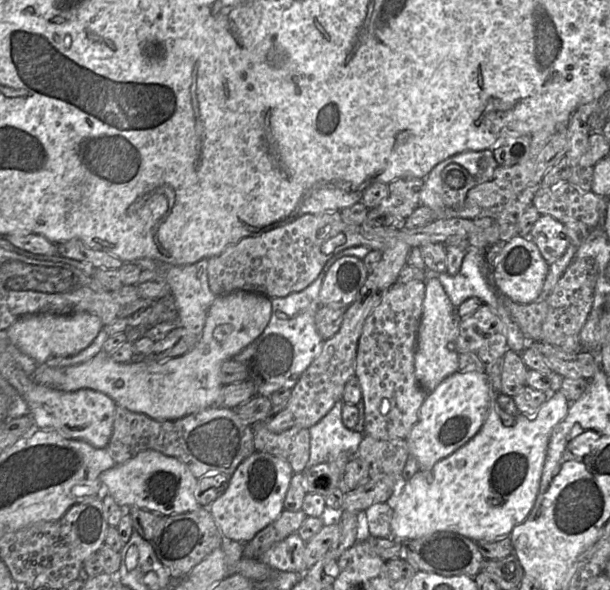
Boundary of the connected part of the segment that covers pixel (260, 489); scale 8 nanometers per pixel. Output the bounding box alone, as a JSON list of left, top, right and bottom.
[208,451,292,544]

